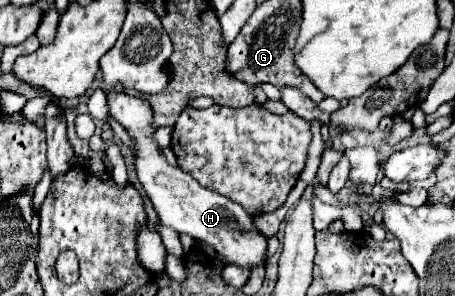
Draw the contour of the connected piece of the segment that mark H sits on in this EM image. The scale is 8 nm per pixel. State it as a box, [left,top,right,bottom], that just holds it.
[109,92,267,270]

